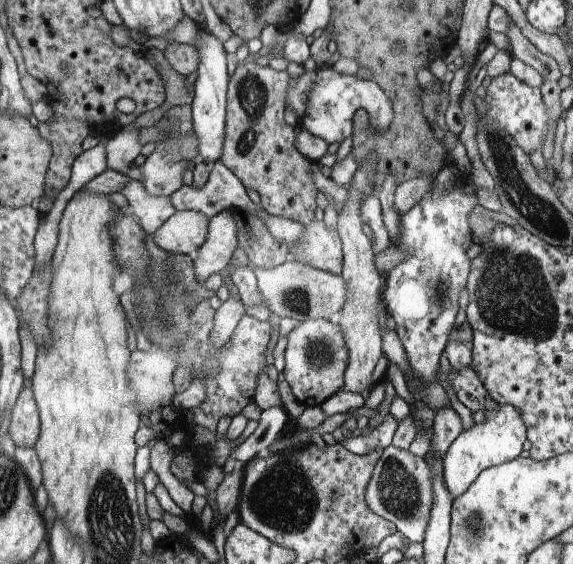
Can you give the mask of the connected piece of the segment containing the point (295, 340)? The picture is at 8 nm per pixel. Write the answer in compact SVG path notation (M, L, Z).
M308 319L289 333L284 351L285 367L282 378L290 385L293 395L302 405L321 406L344 389L348 367L348 346L342 327L327 319Z

